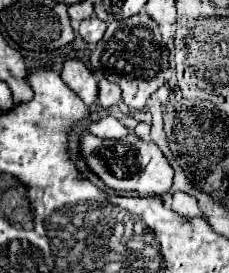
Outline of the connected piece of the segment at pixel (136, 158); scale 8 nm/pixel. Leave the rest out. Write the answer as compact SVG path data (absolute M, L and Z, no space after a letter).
M92 134L80 136L80 156L86 160L86 166L112 190L136 192L140 196L160 196L170 190L174 170L170 168L164 154L156 144L140 140L136 134L128 134L120 140L102 140Z

